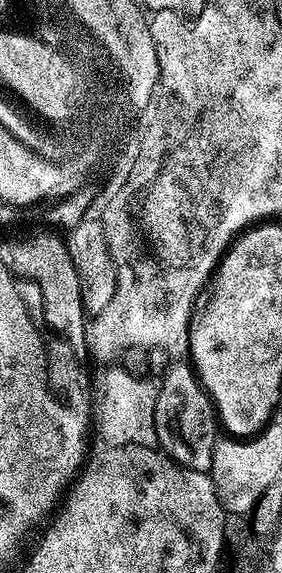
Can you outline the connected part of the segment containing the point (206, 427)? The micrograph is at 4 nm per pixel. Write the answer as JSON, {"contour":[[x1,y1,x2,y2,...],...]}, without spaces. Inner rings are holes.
{"contour":[[169,364,167,373,158,385,154,423,159,448,177,465,199,473,211,470,214,447,218,440,218,414,212,398,205,393,191,364]]}

